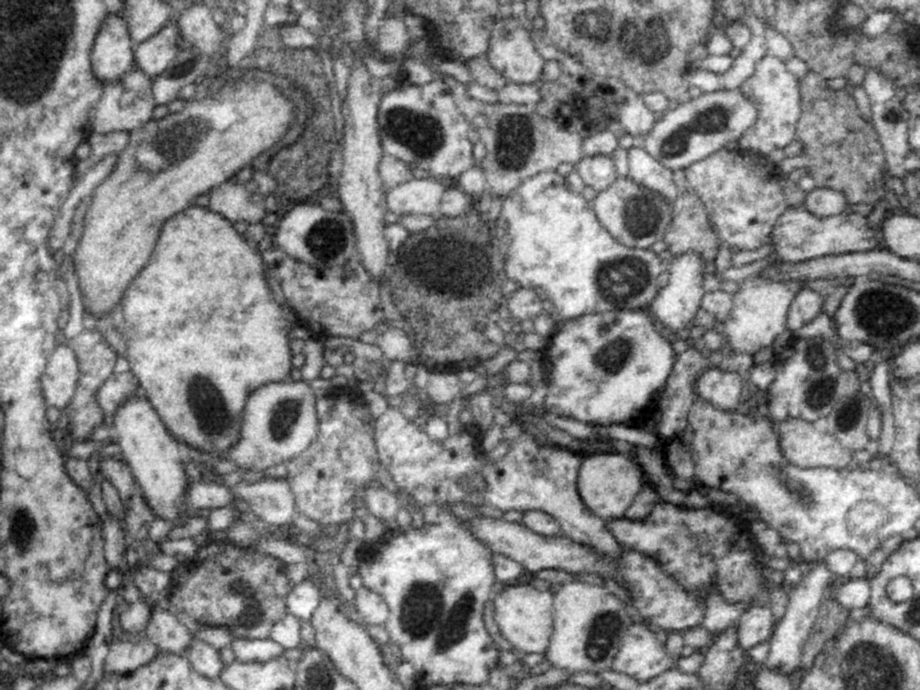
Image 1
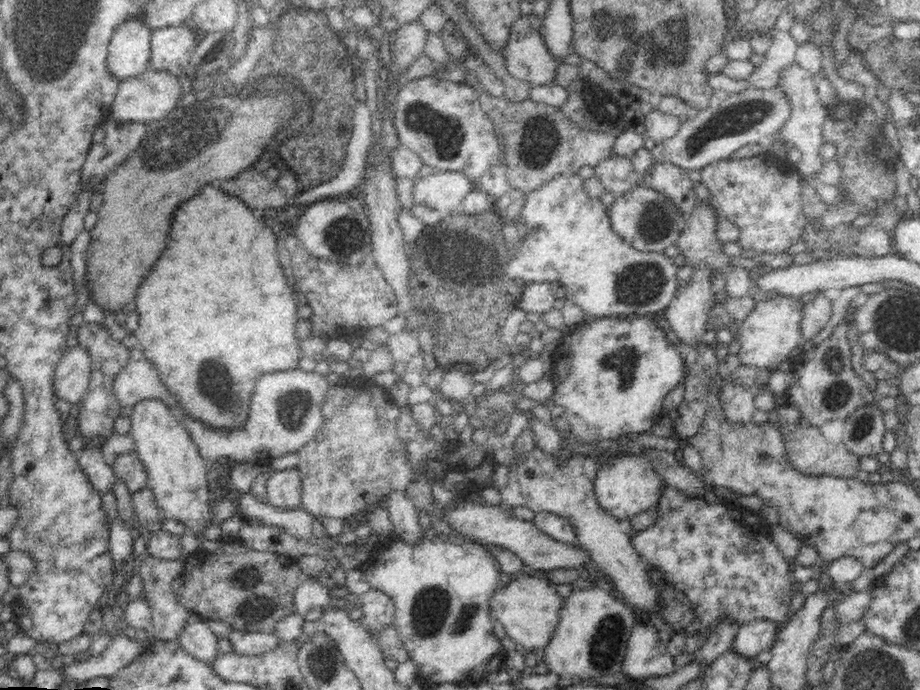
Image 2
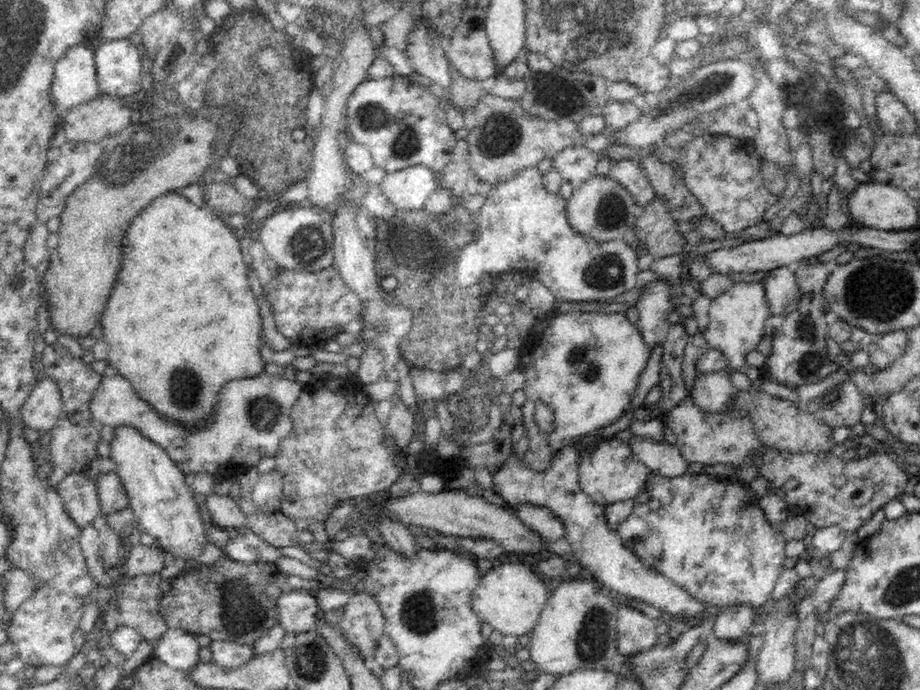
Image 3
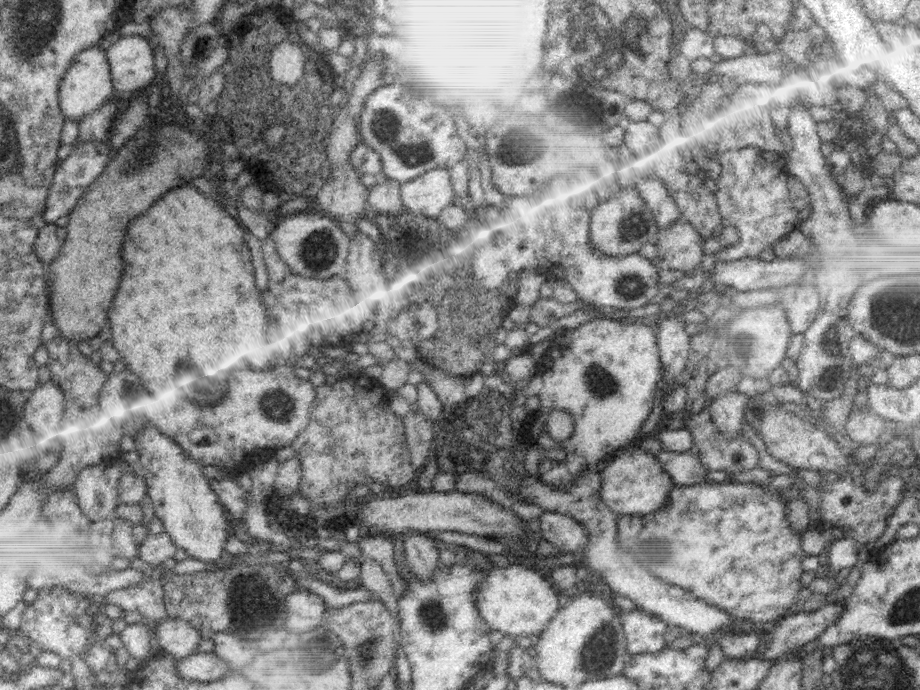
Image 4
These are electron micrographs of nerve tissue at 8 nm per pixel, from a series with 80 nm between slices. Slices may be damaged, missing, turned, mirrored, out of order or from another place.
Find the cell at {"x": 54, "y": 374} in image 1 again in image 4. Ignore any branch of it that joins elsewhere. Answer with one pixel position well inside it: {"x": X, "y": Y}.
{"x": 45, "y": 404}

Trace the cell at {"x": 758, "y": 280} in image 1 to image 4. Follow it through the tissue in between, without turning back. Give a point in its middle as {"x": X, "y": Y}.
{"x": 759, "y": 339}

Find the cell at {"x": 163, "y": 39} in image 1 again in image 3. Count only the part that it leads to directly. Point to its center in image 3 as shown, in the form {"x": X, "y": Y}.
{"x": 119, "y": 62}

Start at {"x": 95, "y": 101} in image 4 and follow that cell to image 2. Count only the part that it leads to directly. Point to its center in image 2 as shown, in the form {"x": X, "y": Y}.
{"x": 129, "y": 57}

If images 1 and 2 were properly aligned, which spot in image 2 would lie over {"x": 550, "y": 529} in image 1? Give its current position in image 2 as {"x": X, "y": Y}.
{"x": 560, "y": 529}

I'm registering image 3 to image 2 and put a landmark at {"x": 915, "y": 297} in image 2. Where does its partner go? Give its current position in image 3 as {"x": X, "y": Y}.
{"x": 881, "y": 264}

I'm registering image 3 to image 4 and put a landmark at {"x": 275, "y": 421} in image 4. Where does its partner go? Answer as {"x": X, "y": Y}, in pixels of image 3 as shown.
{"x": 256, "y": 425}

